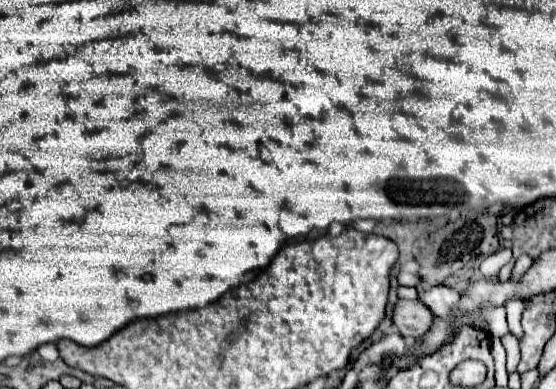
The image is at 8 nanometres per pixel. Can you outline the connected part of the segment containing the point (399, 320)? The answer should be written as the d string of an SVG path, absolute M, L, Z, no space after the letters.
M396 301L392 311L392 323L408 341L422 337L428 331L432 317L432 311L418 301Z

